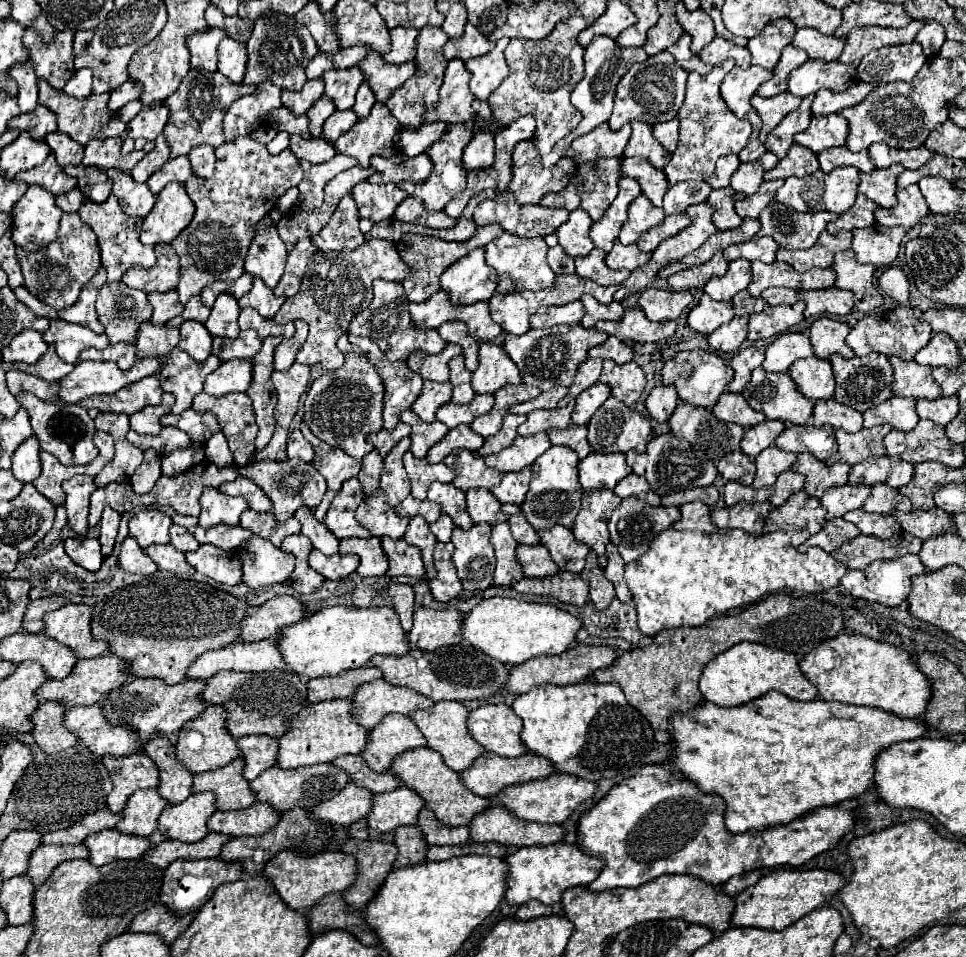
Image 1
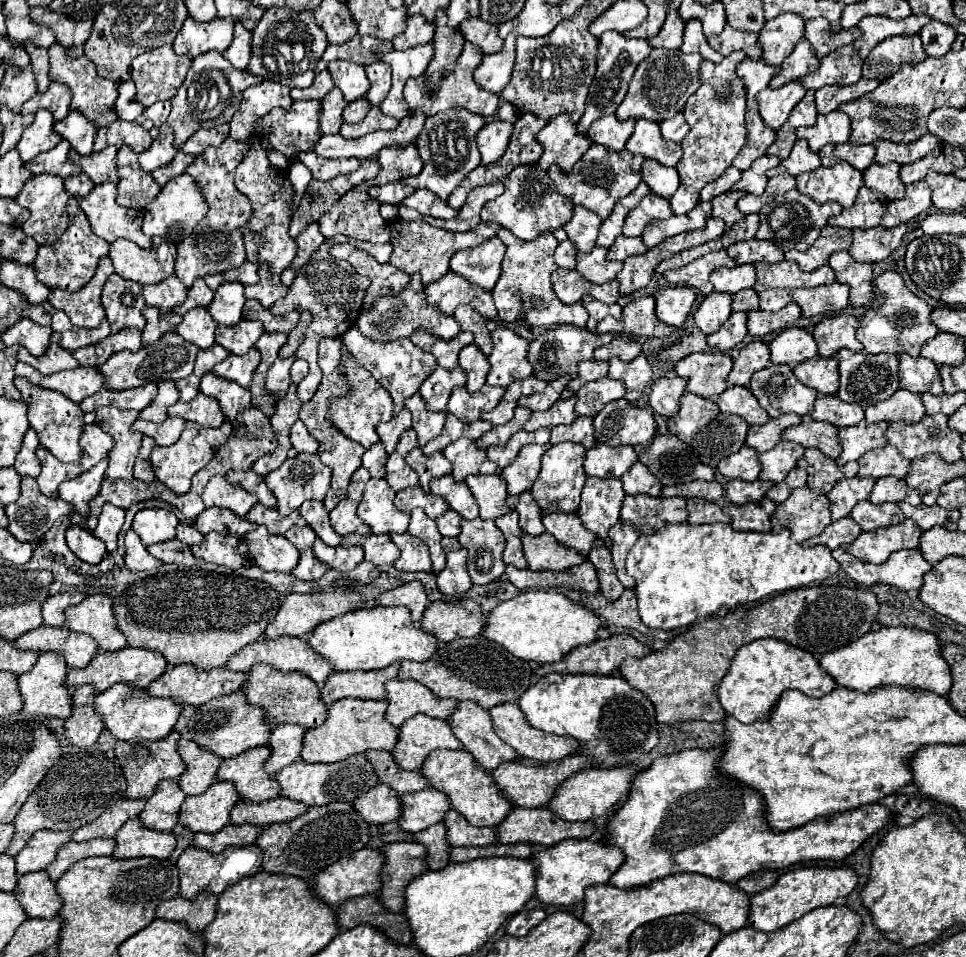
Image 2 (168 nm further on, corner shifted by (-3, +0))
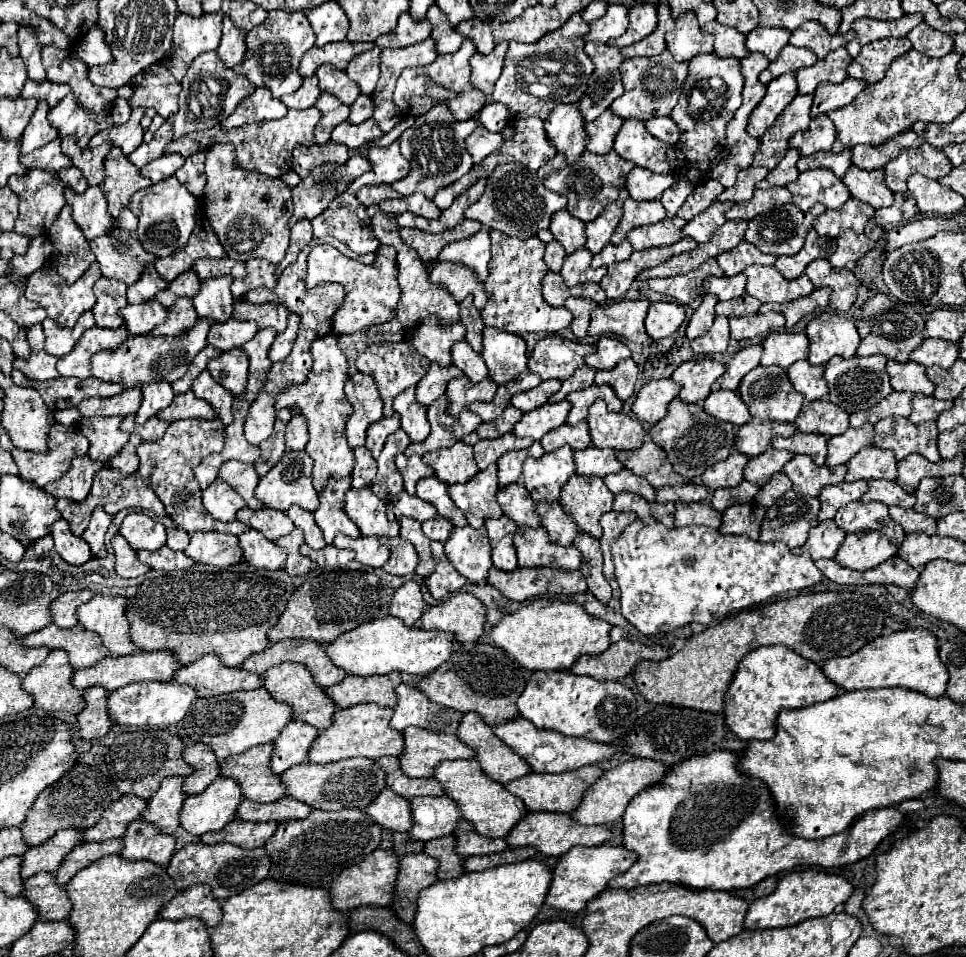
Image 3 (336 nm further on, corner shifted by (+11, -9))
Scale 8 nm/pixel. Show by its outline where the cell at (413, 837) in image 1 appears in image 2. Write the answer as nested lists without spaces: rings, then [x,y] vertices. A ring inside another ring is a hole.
[[[441,822],[431,826],[431,828],[427,828],[427,830],[417,832],[415,842],[423,844],[427,848],[425,862],[427,862],[429,870],[441,870],[441,868],[445,868],[449,864],[451,846],[445,840],[445,830],[443,830]]]

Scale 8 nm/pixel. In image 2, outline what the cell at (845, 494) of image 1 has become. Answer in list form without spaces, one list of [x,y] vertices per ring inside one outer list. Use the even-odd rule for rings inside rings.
[[[843,478],[839,480],[833,490],[827,494],[831,502],[831,518],[839,520],[849,516],[851,508],[859,500],[869,500],[869,494],[875,486],[873,478]]]

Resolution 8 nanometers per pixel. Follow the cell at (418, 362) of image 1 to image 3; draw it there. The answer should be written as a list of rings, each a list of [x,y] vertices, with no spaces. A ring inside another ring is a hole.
[[[429,315],[421,321],[417,333],[409,339],[421,355],[425,355],[433,363],[441,363],[441,367],[451,365],[451,347],[453,343],[465,337],[465,325],[461,321],[441,325],[437,315]]]

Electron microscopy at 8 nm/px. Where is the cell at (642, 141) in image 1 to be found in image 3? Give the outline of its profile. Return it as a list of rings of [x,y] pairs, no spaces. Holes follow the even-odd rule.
[[[629,119],[623,123],[613,149],[623,159],[653,173],[671,173],[677,161],[675,149],[669,143],[653,137],[639,119]]]

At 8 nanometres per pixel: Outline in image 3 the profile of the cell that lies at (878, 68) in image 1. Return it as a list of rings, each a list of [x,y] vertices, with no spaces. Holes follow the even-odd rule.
[[[889,37],[889,39],[873,41],[861,49],[859,57],[853,59],[853,63],[849,65],[847,73],[849,73],[849,77],[863,79],[869,85],[877,83],[889,69],[891,61],[901,57],[909,49],[911,49],[911,43],[907,37],[901,37],[901,39]]]

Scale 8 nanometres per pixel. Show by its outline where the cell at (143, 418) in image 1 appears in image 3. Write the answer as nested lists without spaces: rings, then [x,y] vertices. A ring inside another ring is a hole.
[[[155,381],[143,385],[143,401],[137,411],[137,423],[145,423],[149,417],[157,415],[161,409],[165,409],[173,401],[175,393],[171,389],[171,383]]]

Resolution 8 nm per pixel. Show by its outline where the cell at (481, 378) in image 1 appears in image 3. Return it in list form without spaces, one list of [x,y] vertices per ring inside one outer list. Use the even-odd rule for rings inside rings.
[[[497,327],[483,329],[481,355],[487,363],[489,377],[499,385],[515,379],[527,367],[525,339],[509,331],[497,331]]]

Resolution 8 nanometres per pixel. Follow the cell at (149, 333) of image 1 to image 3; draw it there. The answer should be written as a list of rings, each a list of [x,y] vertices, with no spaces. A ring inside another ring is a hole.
[[[149,299],[147,303],[139,305],[125,305],[121,309],[121,317],[127,323],[127,329],[131,335],[145,335],[153,327],[157,327],[161,321],[165,321],[167,309],[157,303],[157,299]]]

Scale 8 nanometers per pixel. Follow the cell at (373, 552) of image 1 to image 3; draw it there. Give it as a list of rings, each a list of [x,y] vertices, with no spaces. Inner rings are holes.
[[[337,535],[333,541],[335,547],[341,549],[353,549],[357,553],[357,561],[363,565],[371,565],[371,567],[383,567],[389,559],[389,549],[385,545],[379,543],[377,537],[345,537],[345,535]]]

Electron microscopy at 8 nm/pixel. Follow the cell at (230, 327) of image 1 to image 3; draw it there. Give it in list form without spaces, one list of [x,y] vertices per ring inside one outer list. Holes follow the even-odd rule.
[[[219,275],[213,279],[201,281],[197,295],[193,295],[193,305],[199,317],[211,317],[217,323],[223,323],[233,313],[233,295],[231,295],[231,275]]]

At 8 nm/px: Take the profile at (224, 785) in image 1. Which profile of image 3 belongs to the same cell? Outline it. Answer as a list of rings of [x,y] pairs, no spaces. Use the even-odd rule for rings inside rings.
[[[273,743],[257,745],[241,755],[233,755],[221,763],[221,775],[239,779],[247,799],[269,803],[285,797],[285,785],[279,775],[271,771]]]

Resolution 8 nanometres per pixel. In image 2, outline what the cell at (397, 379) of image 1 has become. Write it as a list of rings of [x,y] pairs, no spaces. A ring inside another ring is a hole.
[[[355,326],[351,330],[347,330],[347,334],[343,334],[341,338],[343,338],[345,348],[357,358],[357,362],[361,366],[365,366],[371,372],[371,376],[381,382],[381,386],[387,388],[387,392],[391,394],[393,404],[395,404],[393,414],[399,414],[403,410],[403,400],[413,396],[419,390],[419,386],[423,384],[423,380],[429,374],[433,374],[433,370],[437,368],[435,358],[431,354],[419,350],[417,346],[413,346],[413,342],[409,338],[401,338],[395,342],[375,342],[375,340],[363,338]]]

